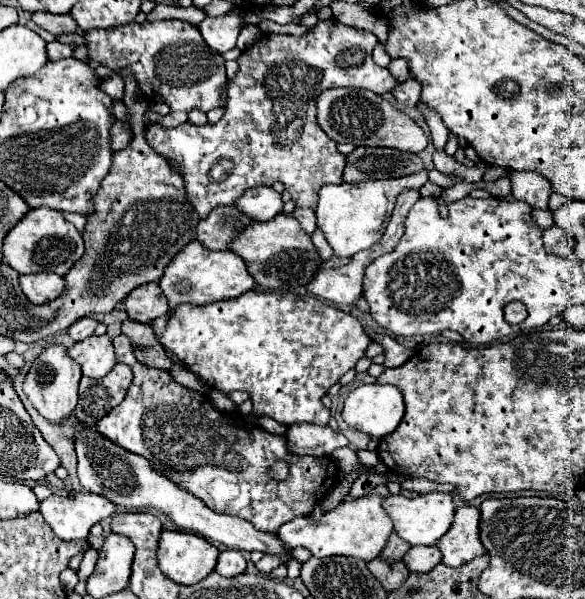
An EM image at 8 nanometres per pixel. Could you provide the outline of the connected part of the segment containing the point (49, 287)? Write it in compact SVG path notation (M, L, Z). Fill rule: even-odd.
M50 272L28 274L28 276L20 276L20 288L32 304L44 304L56 300L62 294L62 290L66 288L66 280Z

